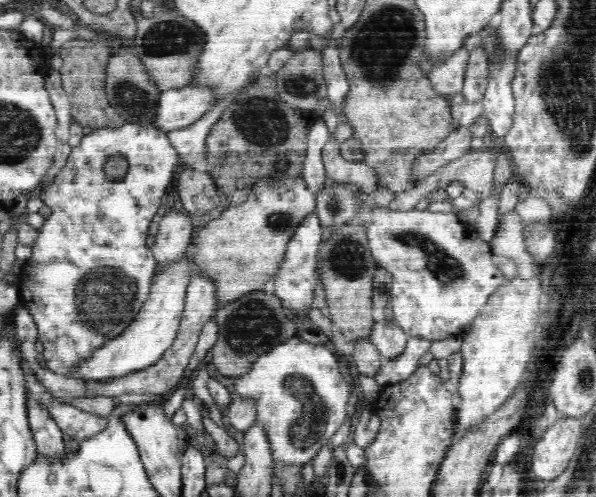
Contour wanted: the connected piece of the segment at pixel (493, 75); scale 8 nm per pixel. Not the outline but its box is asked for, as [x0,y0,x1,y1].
[481,21,517,137]

